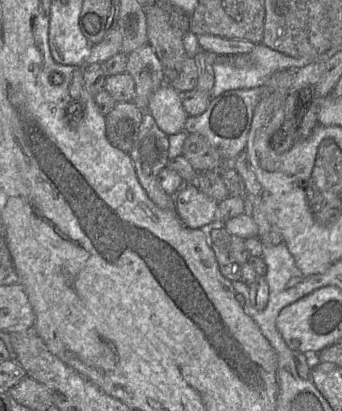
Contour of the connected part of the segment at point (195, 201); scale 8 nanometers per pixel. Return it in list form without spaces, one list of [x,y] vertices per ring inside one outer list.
[[[185,183],[174,196],[175,211],[181,221],[189,228],[202,228],[215,222],[218,203],[201,192],[194,183]]]

